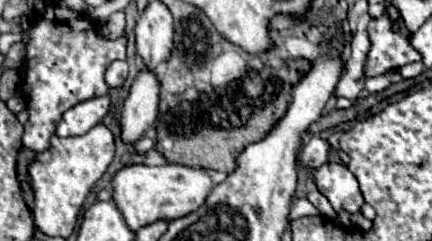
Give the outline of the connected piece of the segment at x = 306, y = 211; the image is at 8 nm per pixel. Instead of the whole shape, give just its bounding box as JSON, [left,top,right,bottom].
[290,198,320,220]

